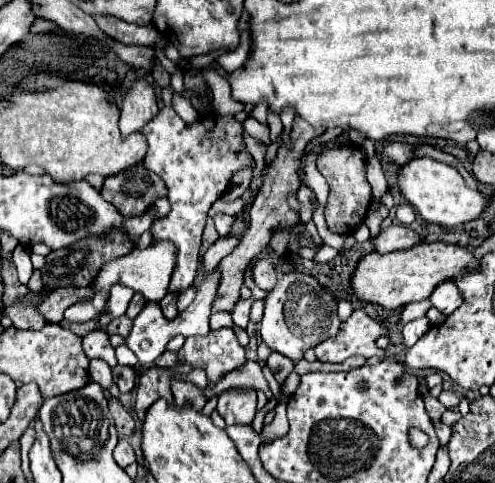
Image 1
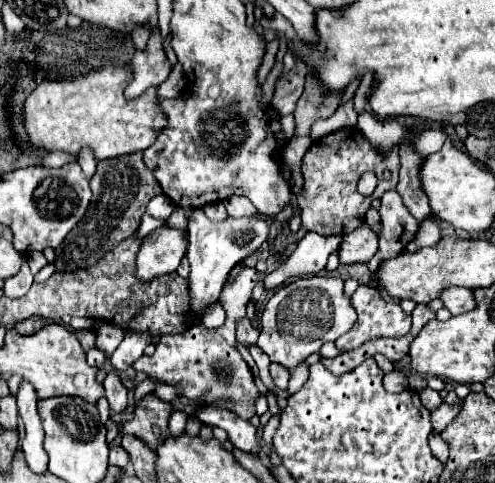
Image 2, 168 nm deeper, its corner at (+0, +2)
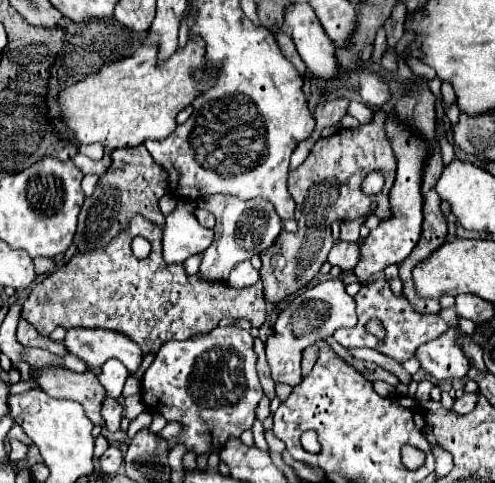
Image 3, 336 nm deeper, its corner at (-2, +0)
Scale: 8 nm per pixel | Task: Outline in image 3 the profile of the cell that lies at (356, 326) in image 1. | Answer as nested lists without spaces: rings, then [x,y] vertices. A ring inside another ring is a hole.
[[[383,277],[363,283],[361,291],[355,295],[355,301],[357,301],[359,323],[353,329],[337,329],[333,333],[335,341],[341,343],[343,347],[373,347],[373,349],[377,349],[377,351],[385,353],[387,357],[401,363],[405,359],[411,359],[419,345],[439,337],[447,329],[445,321],[439,315],[421,315],[421,313],[413,311],[413,307],[409,305],[409,301],[405,297],[395,297],[389,289],[389,283]],[[371,319],[377,319],[385,327],[385,339],[379,339],[365,329],[365,325]]]

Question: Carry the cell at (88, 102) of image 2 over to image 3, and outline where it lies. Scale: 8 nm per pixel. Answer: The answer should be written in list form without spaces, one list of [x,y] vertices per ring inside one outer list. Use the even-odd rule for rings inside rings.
[[[201,37],[189,39],[185,49],[175,51],[165,65],[157,65],[155,45],[143,45],[131,57],[115,61],[99,73],[61,89],[57,95],[57,105],[61,109],[59,119],[79,145],[101,143],[107,151],[137,147],[147,139],[167,139],[177,127],[177,113],[211,87],[209,81],[197,83],[191,75],[193,69],[203,65],[205,43]]]

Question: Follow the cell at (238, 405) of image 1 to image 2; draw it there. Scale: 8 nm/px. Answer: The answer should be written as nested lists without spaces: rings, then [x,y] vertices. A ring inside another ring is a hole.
[[[219,409],[219,411],[197,411],[197,419],[201,423],[211,423],[211,425],[217,425],[221,427],[229,441],[245,451],[245,453],[251,453],[251,455],[259,455],[261,453],[261,447],[257,443],[257,437],[255,437],[255,427],[249,423],[249,421],[243,421],[241,417],[235,417],[233,413],[227,413],[225,409]]]

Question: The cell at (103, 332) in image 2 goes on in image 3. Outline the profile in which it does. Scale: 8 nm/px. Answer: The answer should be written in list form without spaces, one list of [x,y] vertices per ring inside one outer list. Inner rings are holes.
[[[69,329],[65,335],[69,353],[81,357],[89,369],[101,367],[109,357],[119,359],[129,373],[137,373],[143,361],[141,349],[125,335],[107,329]]]

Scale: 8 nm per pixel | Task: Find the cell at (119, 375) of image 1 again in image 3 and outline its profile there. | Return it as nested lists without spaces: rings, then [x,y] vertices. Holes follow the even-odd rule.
[[[105,397],[101,415],[103,415],[105,423],[107,423],[107,429],[109,431],[117,431],[119,429],[119,423],[121,423],[121,417],[123,417],[123,407],[121,407],[121,403],[117,399]]]

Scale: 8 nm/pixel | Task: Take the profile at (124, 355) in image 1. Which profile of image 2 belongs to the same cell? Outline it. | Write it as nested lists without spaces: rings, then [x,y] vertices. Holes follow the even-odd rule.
[[[245,265],[231,283],[223,287],[221,293],[221,305],[227,313],[227,319],[217,329],[207,329],[203,325],[191,325],[185,333],[177,335],[163,335],[157,341],[155,353],[145,355],[139,361],[135,361],[133,369],[143,371],[147,377],[155,377],[161,383],[173,385],[185,395],[187,399],[197,401],[205,407],[217,407],[217,409],[229,409],[241,419],[251,419],[255,415],[255,399],[259,397],[259,391],[253,383],[253,373],[245,359],[241,357],[235,341],[235,327],[237,321],[245,317],[245,305],[251,297],[253,287],[257,285],[259,275],[253,265]]]

